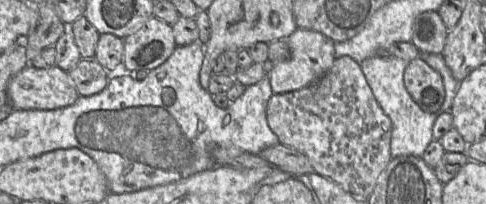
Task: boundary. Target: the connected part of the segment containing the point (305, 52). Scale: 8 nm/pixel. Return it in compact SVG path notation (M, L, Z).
M297 28L290 36L280 40L287 41L290 58L270 64L268 77L274 94L291 92L312 85L330 70L337 59L334 42L319 32Z

